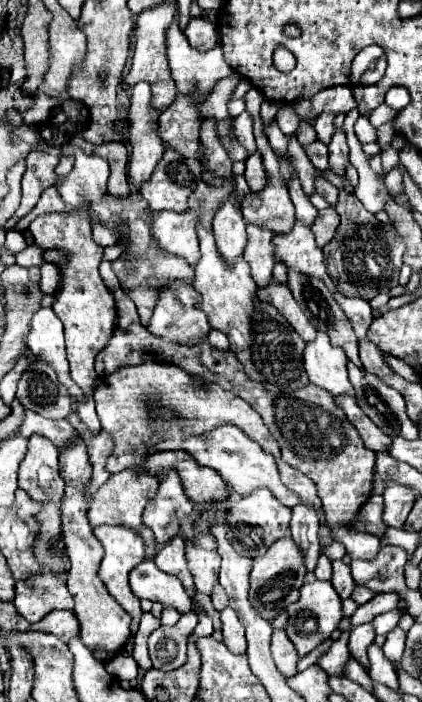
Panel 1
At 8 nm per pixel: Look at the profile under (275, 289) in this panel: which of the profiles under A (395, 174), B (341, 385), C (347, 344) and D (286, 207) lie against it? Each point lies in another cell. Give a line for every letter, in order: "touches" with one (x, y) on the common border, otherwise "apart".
A: apart
B: touches (313, 338)
C: touches (301, 307)
D: apart

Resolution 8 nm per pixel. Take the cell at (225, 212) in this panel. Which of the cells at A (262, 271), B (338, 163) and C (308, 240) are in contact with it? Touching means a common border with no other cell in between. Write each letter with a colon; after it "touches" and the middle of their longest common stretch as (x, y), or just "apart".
A: touches (246, 239)
B: apart
C: apart

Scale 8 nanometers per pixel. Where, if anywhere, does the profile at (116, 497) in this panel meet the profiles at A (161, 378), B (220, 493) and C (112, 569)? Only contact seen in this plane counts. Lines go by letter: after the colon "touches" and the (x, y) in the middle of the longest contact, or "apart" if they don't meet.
A: touches (123, 468)
B: touches (151, 473)
C: touches (127, 527)

